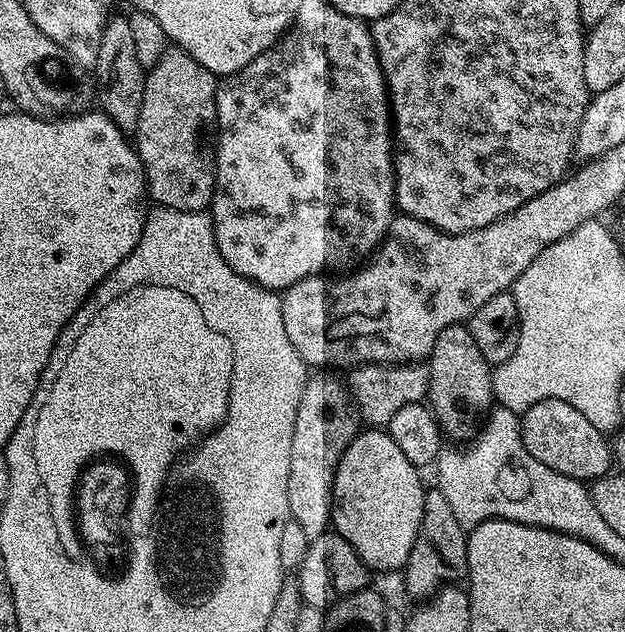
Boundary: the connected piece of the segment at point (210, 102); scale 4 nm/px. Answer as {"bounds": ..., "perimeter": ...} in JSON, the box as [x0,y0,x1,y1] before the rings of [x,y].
{"bounds":[134,47,217,212],"perimeter":[[[173,47],[164,53],[158,63],[147,69],[142,94],[142,114],[138,114],[138,126],[134,133],[136,155],[144,167],[146,192],[156,199],[162,208],[202,212],[211,205],[216,189],[216,86],[217,77],[206,66],[194,62],[190,54],[181,48]]]}

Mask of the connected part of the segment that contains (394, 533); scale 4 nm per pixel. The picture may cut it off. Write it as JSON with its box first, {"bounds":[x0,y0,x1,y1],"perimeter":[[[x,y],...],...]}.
{"bounds":[331,427,426,572],"perimeter":[[[365,427],[357,431],[348,449],[338,462],[338,470],[332,487],[331,527],[337,536],[346,538],[358,554],[358,558],[370,570],[392,572],[403,569],[408,561],[418,526],[422,522],[426,484],[420,481],[421,473],[402,455],[402,450],[390,438],[387,430],[379,427]]]}

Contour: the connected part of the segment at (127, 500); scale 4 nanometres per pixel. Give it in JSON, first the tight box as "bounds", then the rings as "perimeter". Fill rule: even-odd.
{"bounds":[68,452,137,542],"perimeter":[[[92,452],[90,464],[80,464],[78,467],[80,480],[74,482],[70,492],[78,504],[72,510],[68,510],[68,522],[74,538],[110,542],[116,536],[116,526],[124,506],[133,503],[133,494],[137,488],[137,483],[133,480],[134,475],[135,467],[123,453],[108,452],[108,456],[98,462],[96,452]],[[80,510],[82,510],[82,522],[80,522]]]}

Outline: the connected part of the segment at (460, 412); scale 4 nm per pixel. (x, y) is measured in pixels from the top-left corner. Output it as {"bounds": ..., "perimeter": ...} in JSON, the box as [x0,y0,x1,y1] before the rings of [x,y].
{"bounds":[426,324,494,442],"perimeter":[[[464,324],[446,326],[434,342],[434,350],[428,355],[429,388],[426,403],[440,424],[440,431],[452,442],[467,442],[476,435],[482,418],[487,417],[494,404],[492,395],[493,365],[482,358],[474,337]]]}

